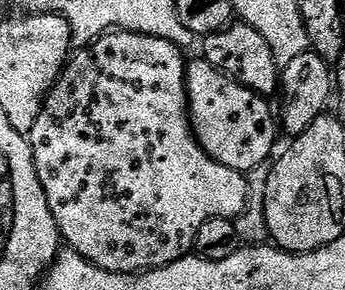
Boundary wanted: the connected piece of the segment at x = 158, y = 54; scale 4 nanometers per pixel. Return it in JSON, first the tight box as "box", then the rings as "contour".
{"box":[30,31,247,273],"contour":[[[119,31],[105,33],[91,45],[77,48],[56,81],[56,86],[49,91],[42,111],[38,115],[38,123],[34,123],[30,134],[34,167],[38,171],[42,191],[46,191],[46,203],[50,203],[50,211],[58,223],[63,244],[78,255],[82,255],[82,259],[86,259],[91,265],[97,265],[111,273],[145,273],[148,269],[161,269],[178,259],[187,257],[193,252],[196,244],[198,227],[202,227],[206,219],[219,217],[235,219],[246,207],[247,176],[230,167],[222,167],[222,163],[210,159],[210,155],[206,155],[206,151],[192,134],[192,122],[188,119],[186,57],[180,53],[183,53],[181,46],[175,45],[173,41],[141,33]]]}

